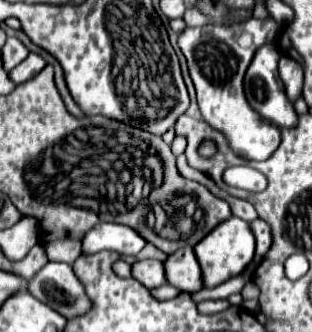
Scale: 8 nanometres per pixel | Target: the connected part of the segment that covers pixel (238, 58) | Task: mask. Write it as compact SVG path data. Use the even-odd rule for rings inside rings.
M247 20L237 26L221 26L221 24L211 24L211 26L201 26L201 28L187 28L179 36L179 48L187 58L191 80L197 90L197 102L203 120L215 128L217 132L223 132L229 148L245 158L245 160L267 160L281 142L281 128L265 120L257 110L251 108L251 104L245 98L243 90L243 78L245 72L255 56L255 52L261 46L255 46L253 42L269 42L269 38L261 38L261 34L253 36L257 28L261 26L261 20ZM249 32L251 34L251 44L243 46L239 42L241 34Z

